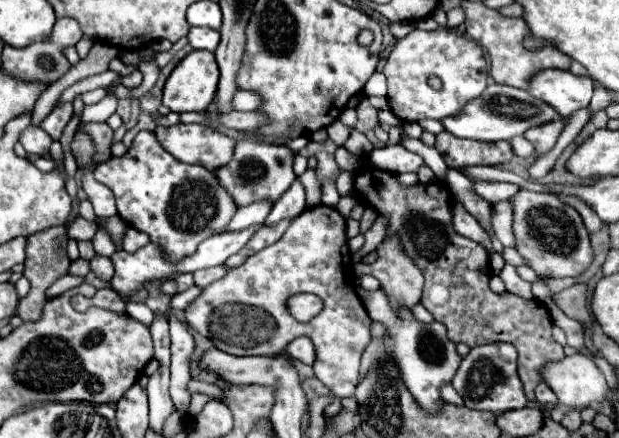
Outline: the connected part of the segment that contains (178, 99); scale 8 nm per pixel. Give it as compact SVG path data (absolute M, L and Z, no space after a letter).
M193 50L175 66L171 76L167 78L165 90L163 90L163 104L177 114L181 114L181 112L205 112L215 98L217 82L219 82L219 68L217 68L213 52Z

